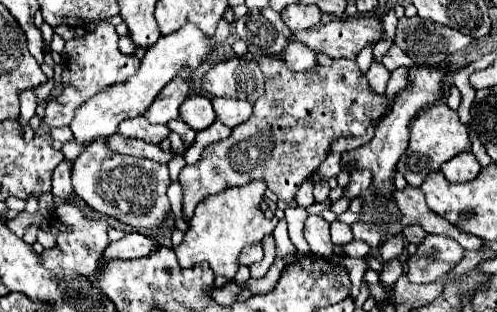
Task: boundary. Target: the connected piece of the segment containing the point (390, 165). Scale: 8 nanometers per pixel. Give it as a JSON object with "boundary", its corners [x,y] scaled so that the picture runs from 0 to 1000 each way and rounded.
{"boundary":[[[833,215],[821,234],[821,279],[805,298],[797,298],[789,349],[757,394],[753,413],[753,439],[744,458],[716,471],[708,484],[688,490],[688,535],[712,535],[712,542],[744,542],[748,548],[748,599],[753,599],[753,631],[757,638],[777,638],[777,644],[793,644],[789,638],[789,612],[793,612],[793,542],[801,510],[813,497],[817,471],[821,471],[821,407],[825,388],[841,369],[841,356],[857,337],[869,337],[877,324],[885,324],[893,311],[893,247],[901,240],[897,215]]]}

